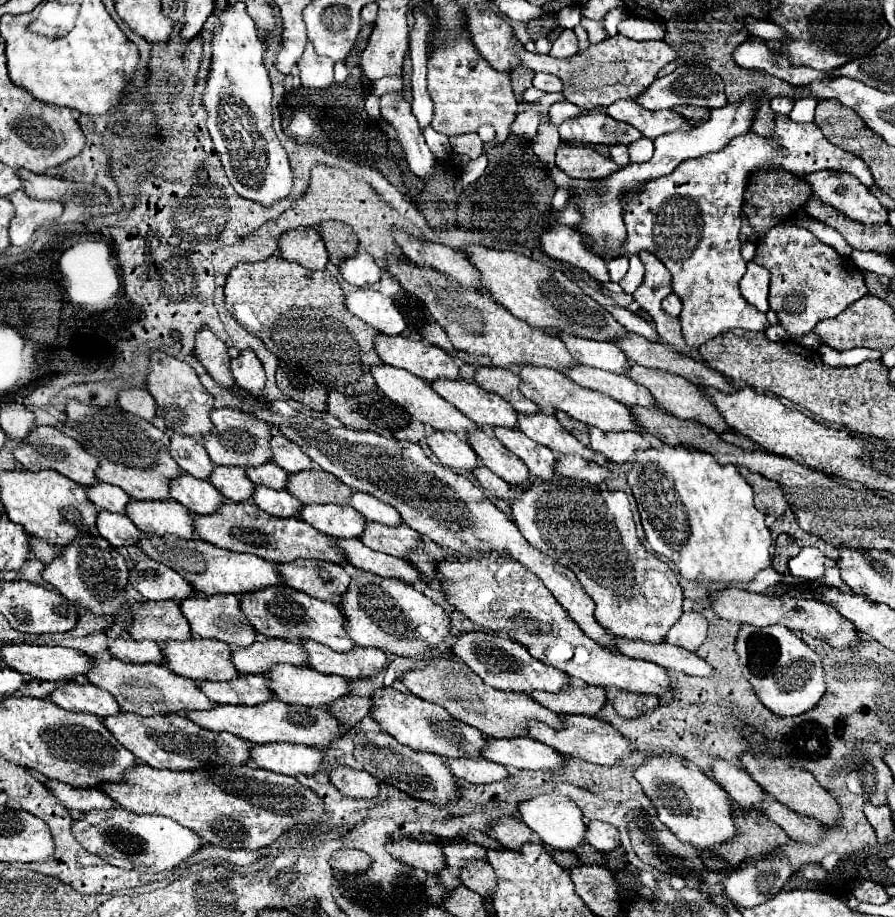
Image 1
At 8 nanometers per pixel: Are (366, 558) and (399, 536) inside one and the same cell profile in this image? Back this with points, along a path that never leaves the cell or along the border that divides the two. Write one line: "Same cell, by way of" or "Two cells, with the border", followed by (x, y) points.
Two cells, with the border (359, 538), (367, 547), (375, 551), (382, 551), (383, 553), (406, 559)

